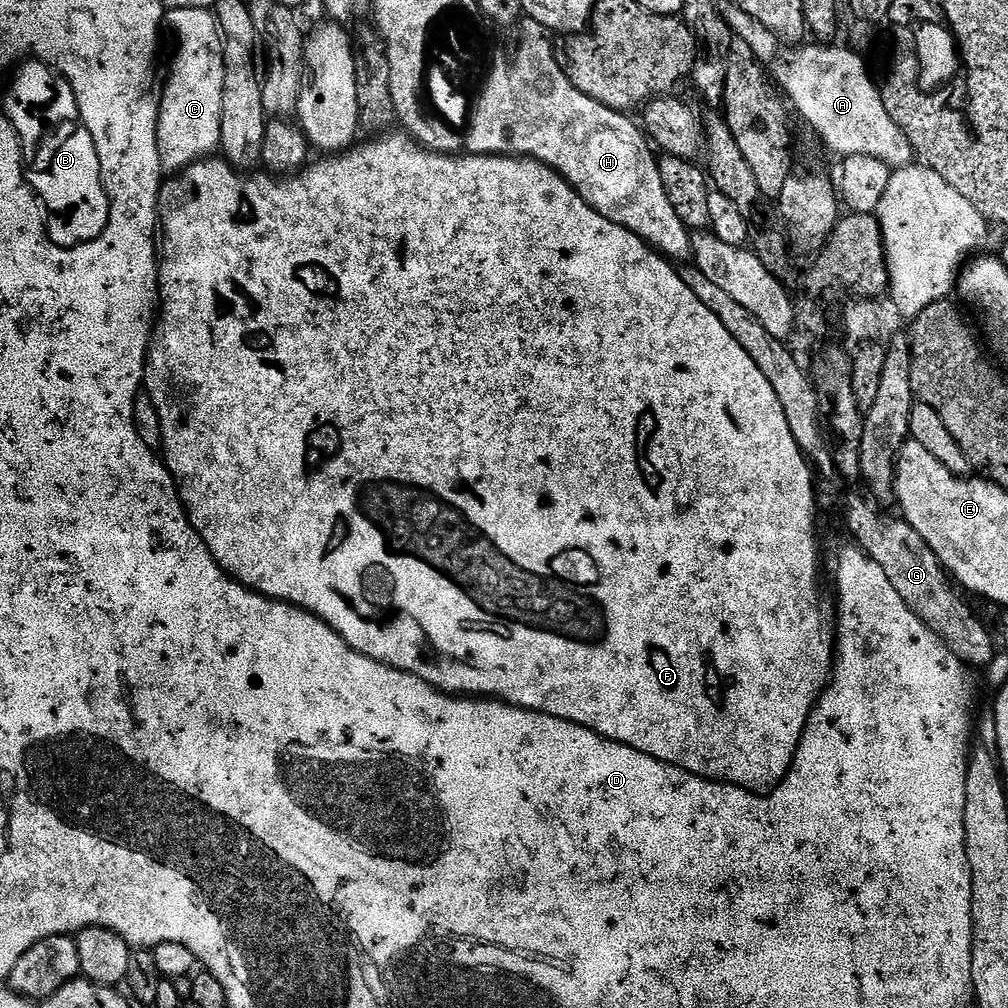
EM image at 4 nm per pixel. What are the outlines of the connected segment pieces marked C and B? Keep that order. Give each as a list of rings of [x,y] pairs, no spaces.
[[[207,8],[190,10],[171,9],[166,16],[166,24],[176,35],[176,57],[166,80],[159,81],[160,104],[158,118],[158,158],[160,169],[166,174],[175,174],[187,168],[196,160],[209,157],[221,145],[221,110],[223,82],[223,54],[221,52],[220,27],[217,18]]]
[[[79,119],[77,122],[66,122],[64,130],[48,132],[48,124],[40,124],[46,130],[46,150],[25,150],[30,154],[27,163],[30,167],[26,175],[28,184],[35,192],[37,200],[49,199],[48,192],[92,192],[101,189],[105,183],[105,169],[102,154],[98,146],[94,146],[94,138],[90,130]]]

